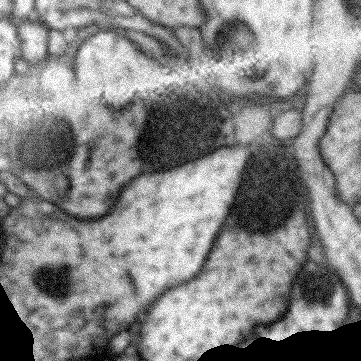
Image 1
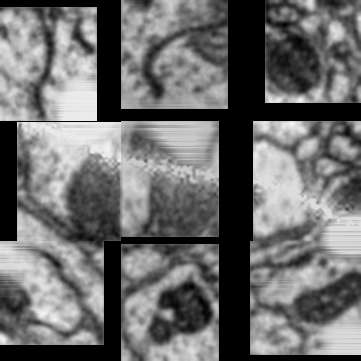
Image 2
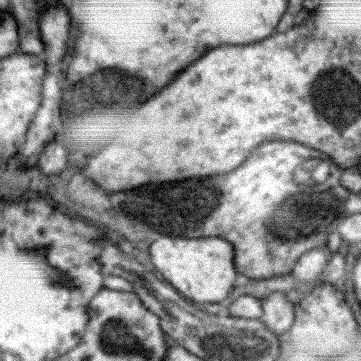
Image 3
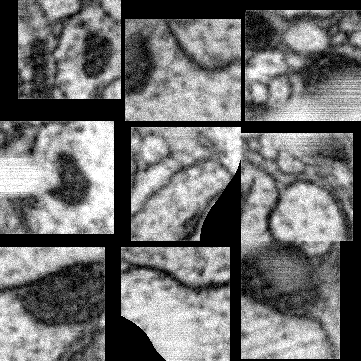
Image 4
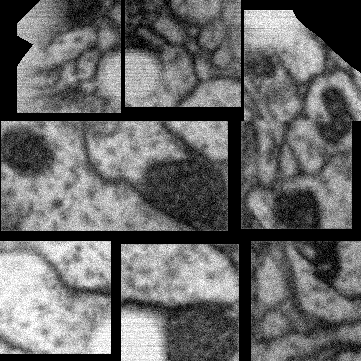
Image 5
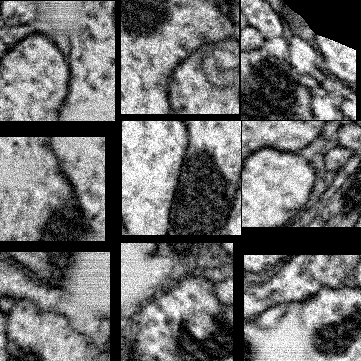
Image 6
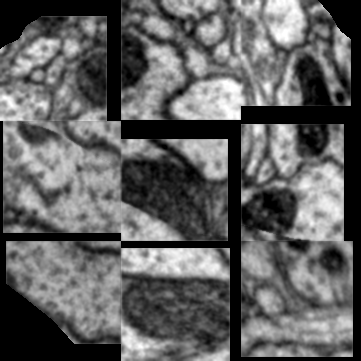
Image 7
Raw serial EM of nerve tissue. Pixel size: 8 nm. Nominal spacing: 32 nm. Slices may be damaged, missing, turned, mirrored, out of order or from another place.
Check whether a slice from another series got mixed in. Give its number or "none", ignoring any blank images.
none

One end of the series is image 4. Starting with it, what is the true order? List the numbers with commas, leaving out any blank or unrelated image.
4, 3, 6, 5, 2, 7, 1

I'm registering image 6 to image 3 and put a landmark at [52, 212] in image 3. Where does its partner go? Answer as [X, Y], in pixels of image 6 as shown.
[156, 305]

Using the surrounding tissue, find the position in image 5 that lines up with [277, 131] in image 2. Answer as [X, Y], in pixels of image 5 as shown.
[177, 88]

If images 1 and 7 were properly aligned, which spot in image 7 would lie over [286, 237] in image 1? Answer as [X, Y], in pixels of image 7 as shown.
[129, 338]

